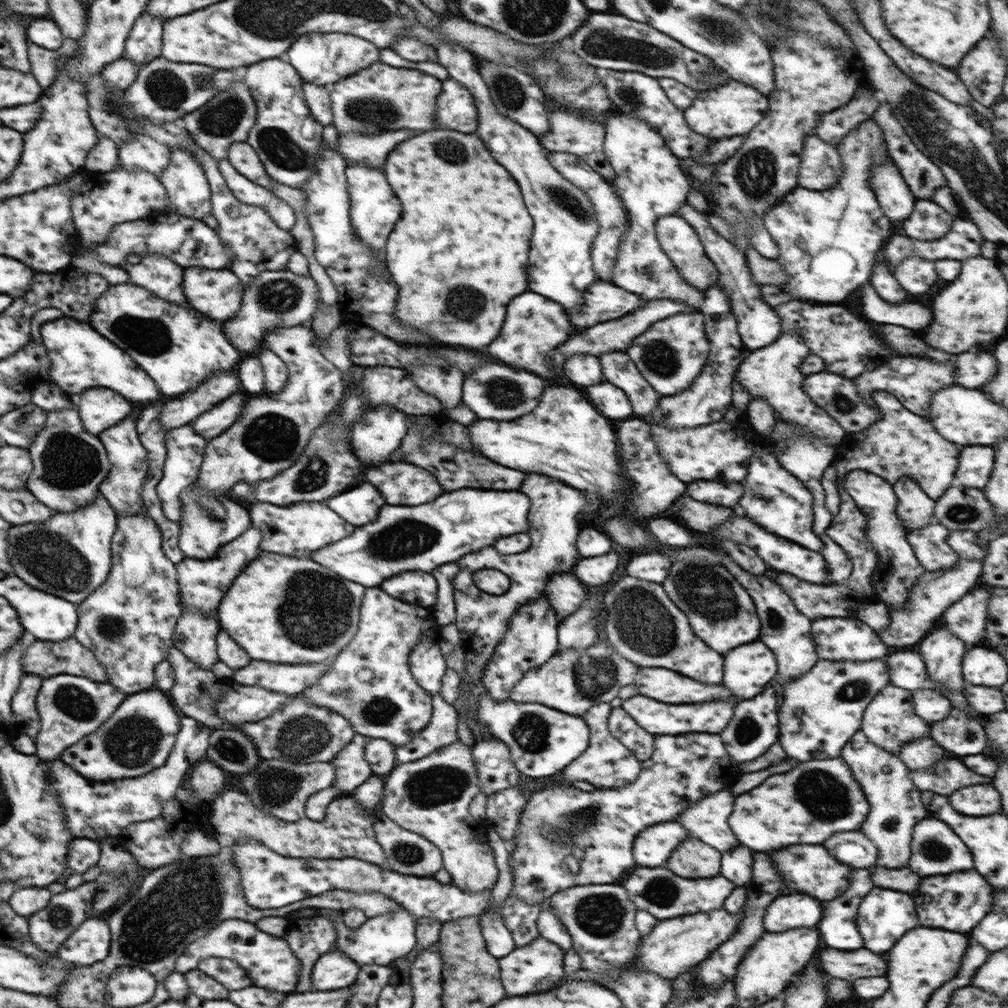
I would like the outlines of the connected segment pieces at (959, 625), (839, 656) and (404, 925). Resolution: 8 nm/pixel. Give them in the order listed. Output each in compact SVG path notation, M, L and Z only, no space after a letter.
M979 585L966 593L958 602L941 615L940 624L958 639L968 644L976 644L986 636L986 618L992 587Z
M824 617L812 620L812 641L818 647L819 659L831 661L869 661L882 659L888 654L888 647L880 640L877 633L865 622L852 618Z
M400 907L399 910L390 911L372 918L368 918L360 928L351 930L345 925L341 912L330 912L328 909L320 909L319 915L330 915L336 913L336 931L338 938L334 942L333 949L344 951L350 959L362 968L376 966L388 966L390 962L407 955L416 944L416 920L418 917L414 913Z

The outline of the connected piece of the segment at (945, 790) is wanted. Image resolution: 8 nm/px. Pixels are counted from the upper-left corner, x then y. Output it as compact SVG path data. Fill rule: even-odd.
M942 760L940 764L928 770L910 770L910 777L920 792L932 790L932 792L946 794L946 796L964 786L992 782L992 778L972 772L968 766L964 766L958 760Z

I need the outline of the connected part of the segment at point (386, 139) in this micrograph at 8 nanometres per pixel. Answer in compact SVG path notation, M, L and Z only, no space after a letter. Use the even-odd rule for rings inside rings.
M410 130L384 132L378 136L346 132L346 134L338 134L336 147L338 147L338 153L345 159L354 159L358 163L366 163L372 167L382 166L388 152L394 150L394 146L398 142L402 142L410 136L414 136L414 132L410 132Z

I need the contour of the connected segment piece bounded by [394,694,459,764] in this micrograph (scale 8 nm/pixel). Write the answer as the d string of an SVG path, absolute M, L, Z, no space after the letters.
M442 694L431 697L432 716L426 728L414 733L407 745L395 747L398 764L418 760L450 743L459 740L458 716L455 705L448 704Z

